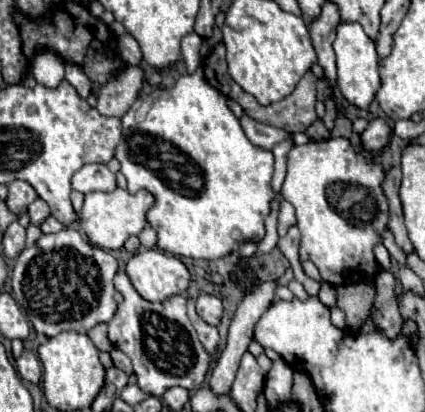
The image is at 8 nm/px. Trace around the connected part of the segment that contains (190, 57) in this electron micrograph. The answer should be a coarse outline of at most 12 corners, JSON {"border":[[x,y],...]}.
{"border":[[195,32],[181,40],[189,74],[199,68],[203,38]]}

